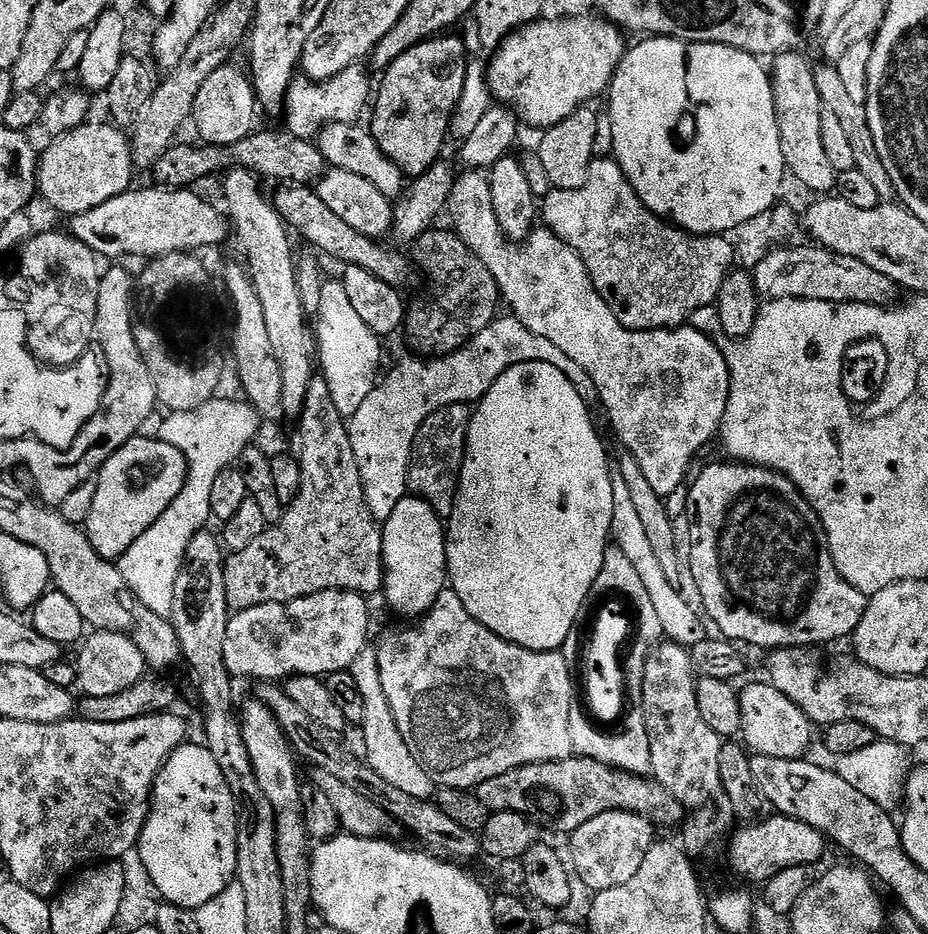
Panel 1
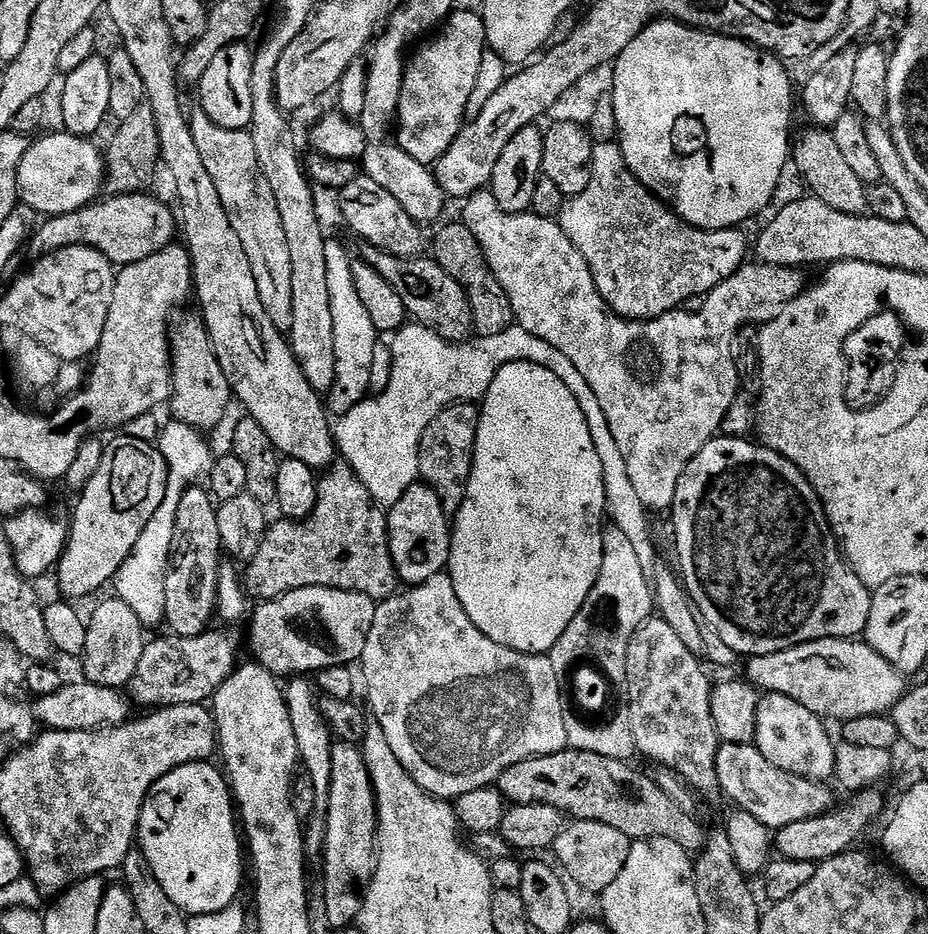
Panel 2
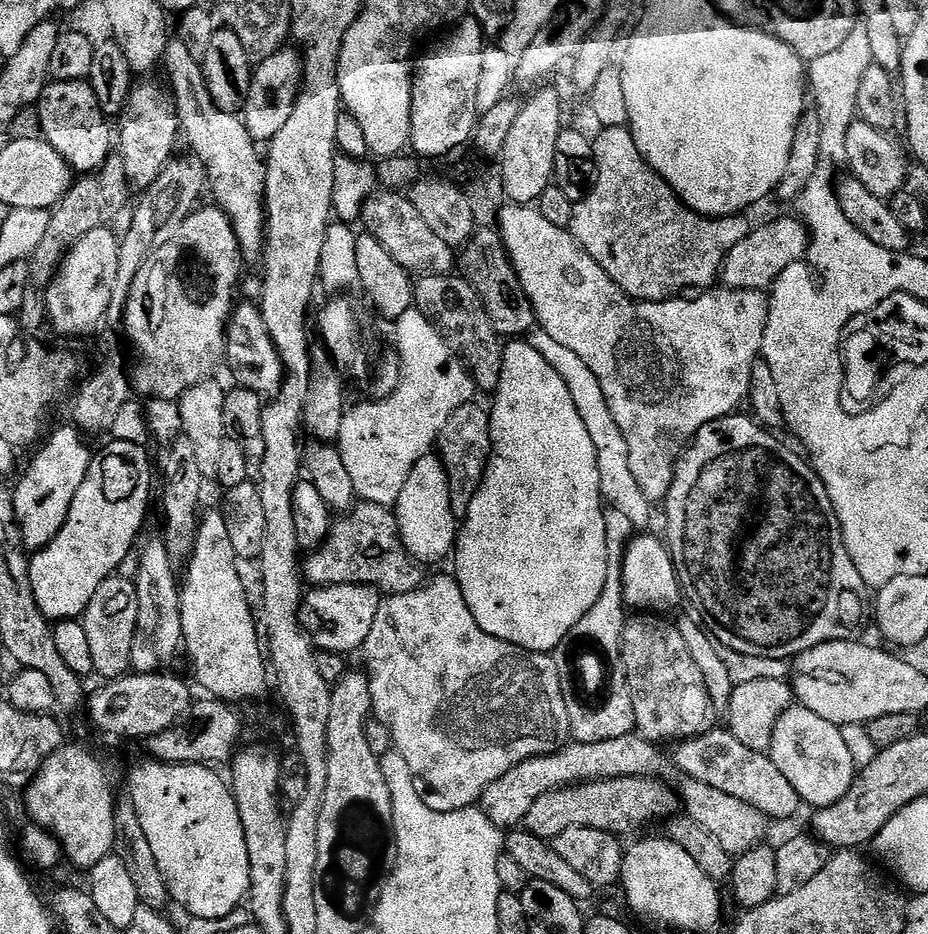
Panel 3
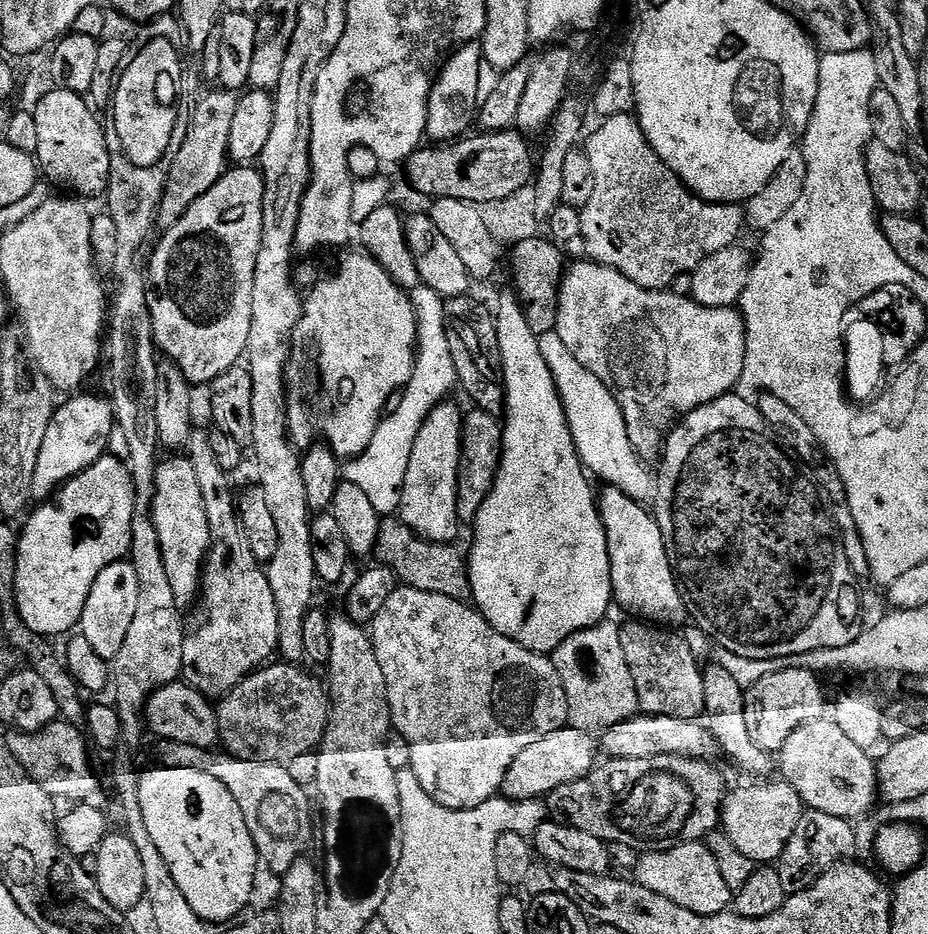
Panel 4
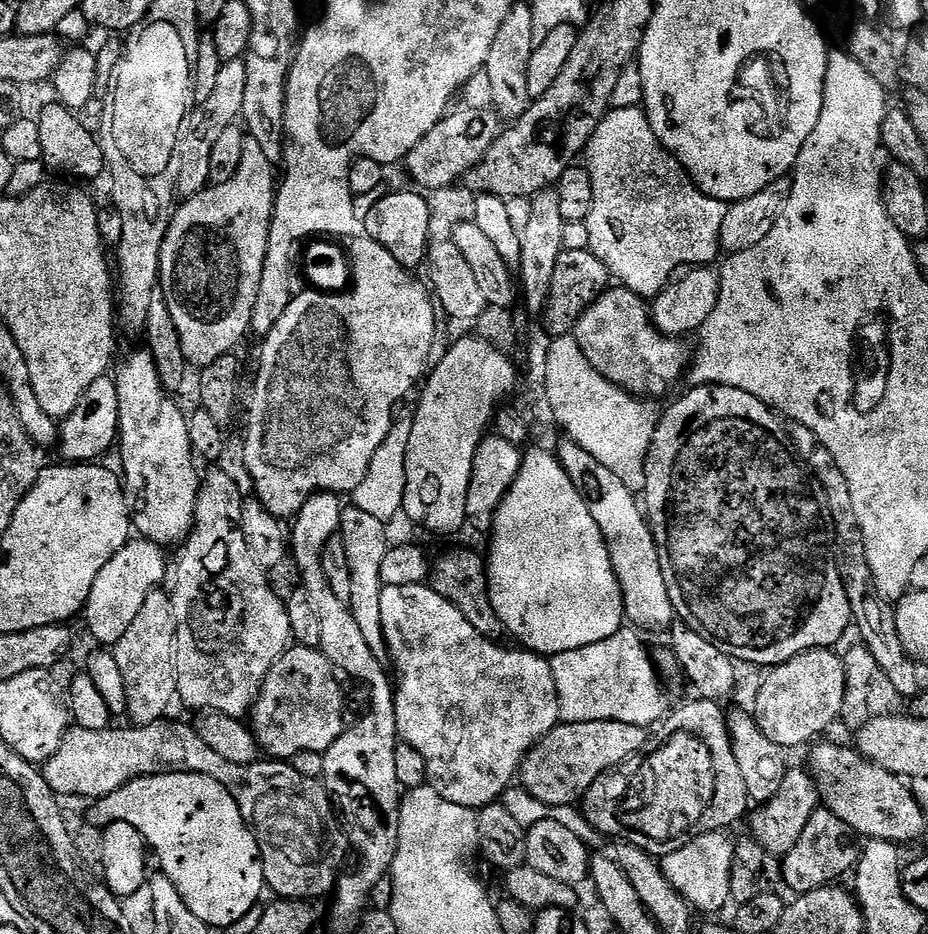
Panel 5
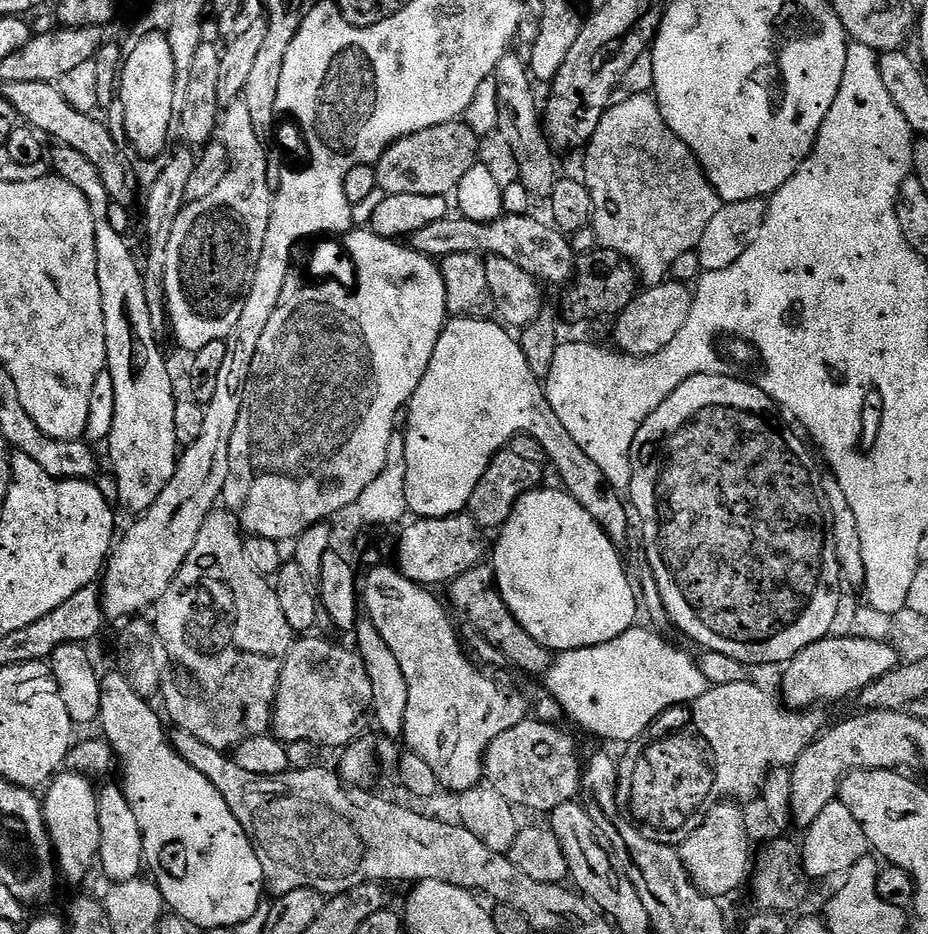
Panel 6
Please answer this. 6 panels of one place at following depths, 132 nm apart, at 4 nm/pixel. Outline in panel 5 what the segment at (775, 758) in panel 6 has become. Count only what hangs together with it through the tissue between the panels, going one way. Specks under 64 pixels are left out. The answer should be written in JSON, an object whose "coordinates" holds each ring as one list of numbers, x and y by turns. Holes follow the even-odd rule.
{"coordinates":[[693,699,689,704,682,705,681,708,673,707,667,715,672,722,671,730,684,730,685,734,690,734,694,738,712,738,712,740,708,740,708,746,704,746,710,756,710,766,712,766,712,792,710,792,710,798,706,800,702,812,698,814,698,818,692,824,694,830,690,834,686,830,686,834,684,834,691,840,707,832,728,830,731,824,736,824,743,818,744,811,746,811,746,816,750,808,750,801,746,794,746,781,742,779,742,769,738,766,737,759,734,758,725,709,720,709,721,705,715,700]]}

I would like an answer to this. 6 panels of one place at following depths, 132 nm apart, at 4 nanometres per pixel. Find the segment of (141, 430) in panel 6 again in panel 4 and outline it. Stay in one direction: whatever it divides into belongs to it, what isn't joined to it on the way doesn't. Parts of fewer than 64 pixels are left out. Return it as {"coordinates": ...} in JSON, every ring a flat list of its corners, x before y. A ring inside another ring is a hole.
{"coordinates":[[183,455,178,456,174,460,165,459,163,463,156,469,156,497,152,500,152,521,154,522,156,529,158,530,159,542,162,546,162,562,166,562,166,574,170,578,170,587,174,589,174,602,178,602,178,606,181,610,188,610,188,607,192,603,197,603,198,597,202,592,202,577,204,575,204,566,208,558,208,550,212,547,212,535,210,534,210,522,206,518,206,506,202,502,202,486,198,486,198,478,196,477,196,468,192,465,191,459,185,458]]}

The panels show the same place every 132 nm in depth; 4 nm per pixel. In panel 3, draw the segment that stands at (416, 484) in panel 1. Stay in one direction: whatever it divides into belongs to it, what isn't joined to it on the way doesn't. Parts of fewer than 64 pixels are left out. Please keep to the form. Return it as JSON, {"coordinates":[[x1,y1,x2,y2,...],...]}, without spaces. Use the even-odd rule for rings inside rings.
{"coordinates":[[479,402,463,404,458,406,458,410,454,410,454,414,450,414,450,418,446,418,446,426,442,426,442,430,436,433,434,448,446,470,450,486,450,510,454,510,458,518,462,518,466,510,470,510,470,502,474,502,474,494,478,494,484,472,488,468,489,415,489,409,485,405,483,408]]}

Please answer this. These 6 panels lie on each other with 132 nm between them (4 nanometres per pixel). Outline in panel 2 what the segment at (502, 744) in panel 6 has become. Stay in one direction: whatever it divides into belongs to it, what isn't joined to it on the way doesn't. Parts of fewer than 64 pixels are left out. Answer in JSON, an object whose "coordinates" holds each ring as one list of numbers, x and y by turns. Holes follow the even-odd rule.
{"coordinates":[[721,743,716,759,716,769,718,770,718,782,720,791,725,797,729,796,733,800,735,807,742,812,749,812,758,818,770,830,779,830,782,826,790,826,790,822,802,822,806,818,818,818,822,814,832,811,834,801,832,792,828,789,827,783,818,780,807,780,798,774,790,774,786,770,778,770,756,748,755,743,750,744,726,744]]}

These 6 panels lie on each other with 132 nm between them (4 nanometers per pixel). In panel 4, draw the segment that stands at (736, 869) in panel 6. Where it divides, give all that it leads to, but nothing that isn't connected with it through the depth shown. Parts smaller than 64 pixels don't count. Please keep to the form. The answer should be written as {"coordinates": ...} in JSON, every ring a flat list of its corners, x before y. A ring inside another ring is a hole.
{"coordinates":[[707,843,683,844,665,852,646,852,637,860,640,861,636,864,634,876,638,883,646,886,646,890,654,890,654,894,662,894,662,898,670,898,670,902,694,910,694,914,713,916,729,911,734,893,722,879,722,870,718,870,718,862,714,854,710,854]]}

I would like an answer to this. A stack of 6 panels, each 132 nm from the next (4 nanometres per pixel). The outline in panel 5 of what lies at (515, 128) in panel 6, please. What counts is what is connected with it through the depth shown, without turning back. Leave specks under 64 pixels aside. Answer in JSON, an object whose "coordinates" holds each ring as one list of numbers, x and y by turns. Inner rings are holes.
{"coordinates":[[528,2,513,3,510,14,506,14,506,22,502,22,502,30,498,30,498,38,494,38,494,46,490,46,490,58,486,65,486,71,490,74,490,87,494,90,492,108,508,122,515,122,522,114,526,114,534,99,528,93,530,58,538,43,532,7]]}

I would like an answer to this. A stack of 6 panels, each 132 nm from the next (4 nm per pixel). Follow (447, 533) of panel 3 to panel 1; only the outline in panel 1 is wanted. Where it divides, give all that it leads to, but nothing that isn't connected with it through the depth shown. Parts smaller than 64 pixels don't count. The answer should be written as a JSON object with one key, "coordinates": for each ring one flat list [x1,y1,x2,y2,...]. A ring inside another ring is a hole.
{"coordinates":[[405,494,394,506,394,514,383,521,384,534,384,587,382,596,400,616,419,618,434,606,438,594,448,584,446,558,446,524,425,500]]}

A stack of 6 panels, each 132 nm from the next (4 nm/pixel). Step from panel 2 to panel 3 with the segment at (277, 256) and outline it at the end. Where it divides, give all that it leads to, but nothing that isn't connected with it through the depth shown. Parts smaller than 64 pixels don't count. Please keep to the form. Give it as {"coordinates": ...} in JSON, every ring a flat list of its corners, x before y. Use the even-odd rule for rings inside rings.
{"coordinates":[[172,42,168,45,163,67,168,67,172,75,171,95,176,102,176,116,180,119,180,130,183,139,188,139,191,151,202,162,207,187,210,189,210,196,213,196,215,203,223,208,230,218,234,234,240,243,240,255,245,261,259,261,264,255,264,191,266,190,266,160,258,149,257,141,250,138,243,119,233,112,227,112,219,108,210,94,210,86,204,77,204,65,202,60,190,54,190,50,183,42]]}

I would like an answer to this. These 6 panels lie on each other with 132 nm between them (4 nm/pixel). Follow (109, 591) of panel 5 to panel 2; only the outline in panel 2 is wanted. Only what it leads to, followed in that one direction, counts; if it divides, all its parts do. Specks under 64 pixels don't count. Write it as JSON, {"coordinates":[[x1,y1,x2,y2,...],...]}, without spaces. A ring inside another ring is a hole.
{"coordinates":[[115,598,104,600,89,615,86,620,88,629,86,630,86,650,82,657,84,663,83,679,98,686,110,687,119,690,127,689,128,684,134,678,134,670,138,670,138,658,142,658,142,650,146,643,146,629,141,624,138,614,126,606,126,602]]}

